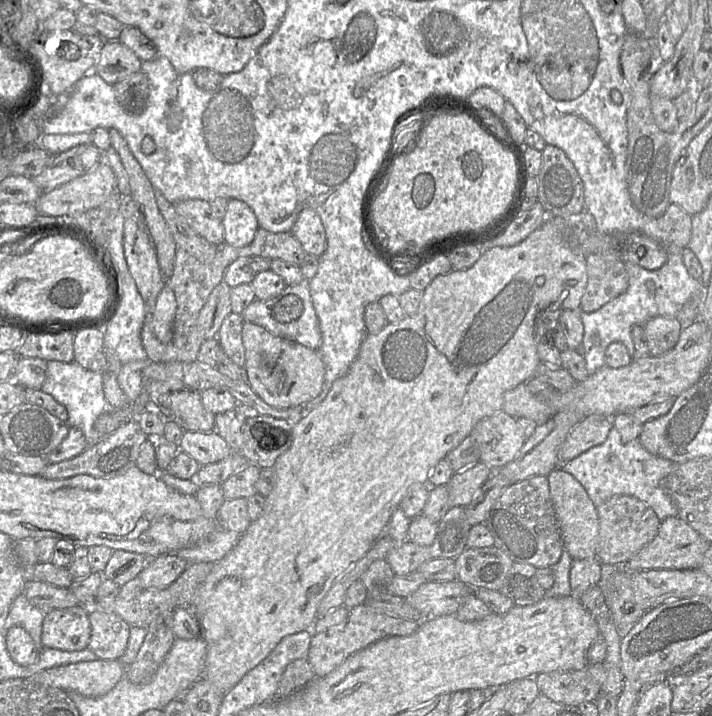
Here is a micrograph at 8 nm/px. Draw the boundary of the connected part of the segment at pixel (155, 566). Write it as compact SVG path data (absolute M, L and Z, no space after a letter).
M164 554L148 560L138 574L143 589L164 589L169 587L189 564L175 554Z

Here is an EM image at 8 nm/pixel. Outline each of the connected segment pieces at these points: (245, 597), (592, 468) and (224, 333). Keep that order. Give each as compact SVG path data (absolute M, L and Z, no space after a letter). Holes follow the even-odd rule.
M547 215L544 223L517 245L484 250L470 268L452 269L448 274L435 277L423 291L416 314L406 315L399 323L387 323L378 334L366 334L348 372L332 384L326 398L316 408L292 423L292 444L278 457L273 466L276 482L265 498L260 516L240 535L237 544L222 559L214 563L211 572L192 601L190 608L200 624L198 638L202 638L207 645L201 679L209 681L225 694L262 662L284 637L311 629L317 619L317 609L321 600L337 578L359 561L382 536L391 515L400 505L408 488L414 483L428 484L430 473L438 462L469 436L480 420L503 409L504 393L534 376L540 363L537 353L538 342L548 341L548 333L559 325L559 317L564 310L580 311L581 297L587 285L586 257L574 252L564 243L554 223L554 217L557 216ZM563 291L568 291L568 295L558 309L552 310L551 305L558 300Z
M613 426L602 444L561 464L560 468L581 483L596 508L614 495L627 495L646 503L662 521L667 517L678 517L676 504L660 484L663 478L676 470L677 465L647 451L638 438L623 441L619 431Z
M231 312L224 319L217 334L221 349L240 368L245 365L245 349L242 341L243 323L241 315Z

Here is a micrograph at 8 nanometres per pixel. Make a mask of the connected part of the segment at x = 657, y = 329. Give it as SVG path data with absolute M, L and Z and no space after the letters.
M656 316L644 325L644 334L651 356L661 356L675 347L681 334L681 324L675 317Z

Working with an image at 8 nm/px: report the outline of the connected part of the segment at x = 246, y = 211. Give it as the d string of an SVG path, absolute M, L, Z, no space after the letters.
M228 199L222 224L225 244L236 248L251 244L259 229L253 210L245 202L237 199Z

